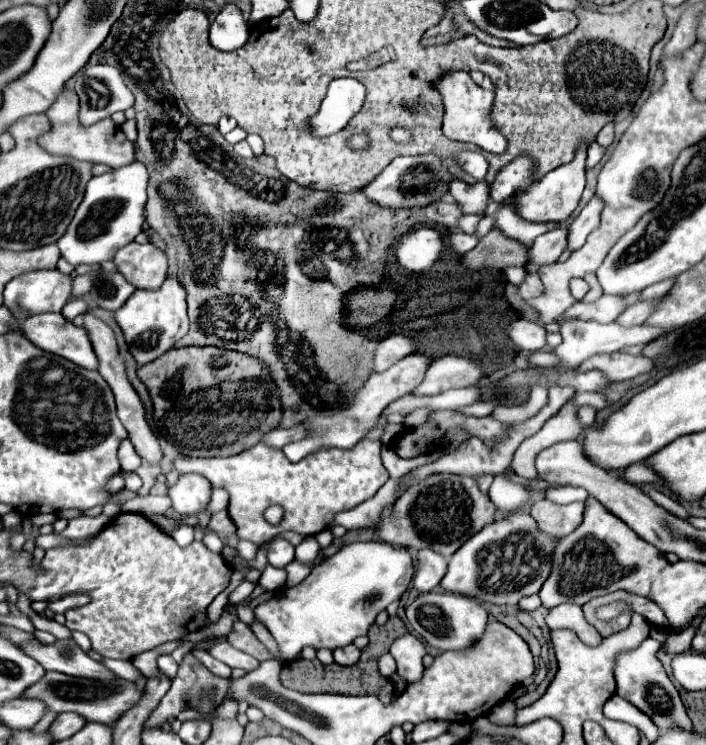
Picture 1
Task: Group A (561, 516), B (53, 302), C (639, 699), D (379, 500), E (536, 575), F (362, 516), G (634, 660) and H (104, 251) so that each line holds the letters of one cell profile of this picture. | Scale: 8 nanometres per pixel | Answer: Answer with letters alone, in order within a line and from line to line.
A
B
C G
D F
E
H

